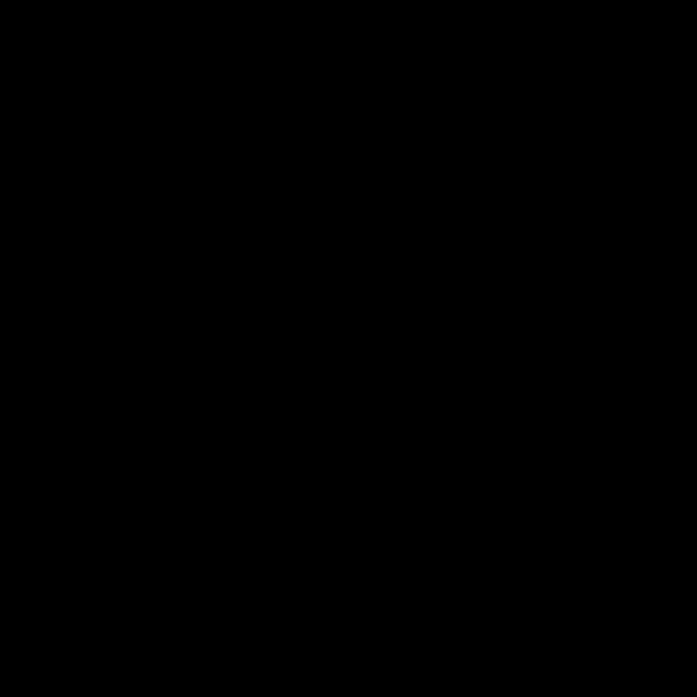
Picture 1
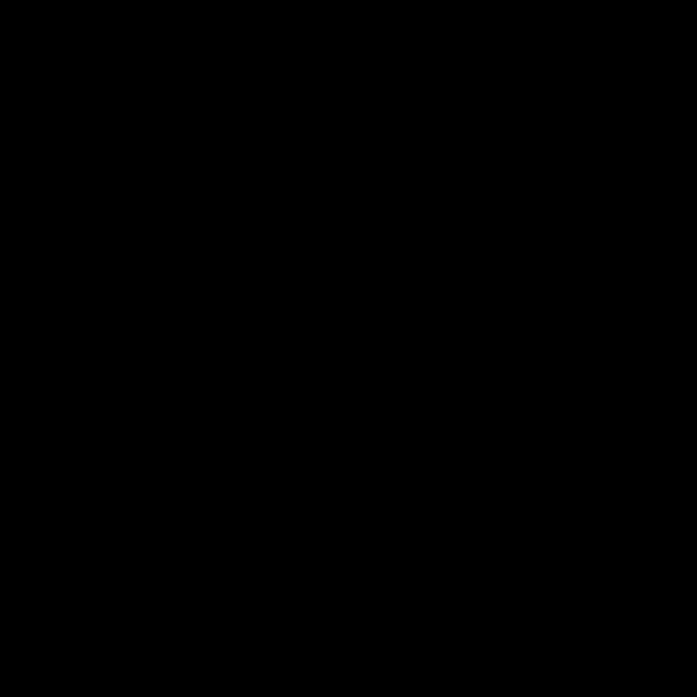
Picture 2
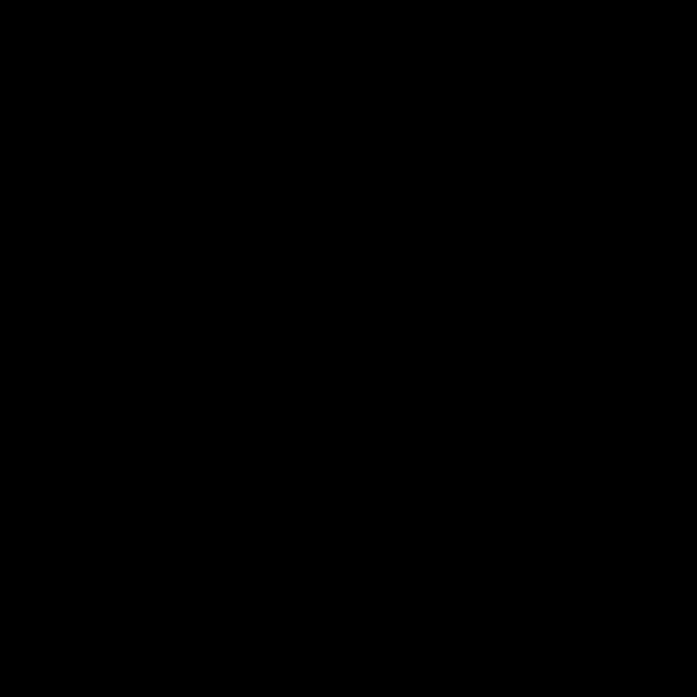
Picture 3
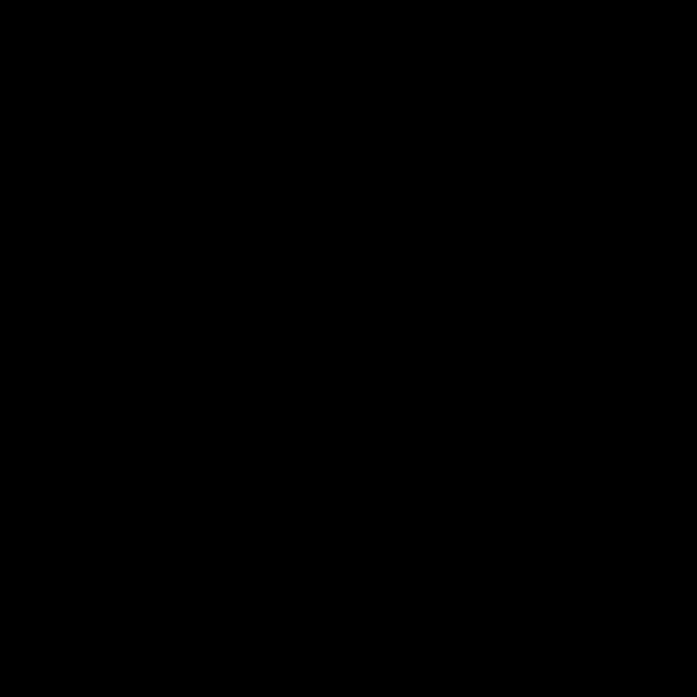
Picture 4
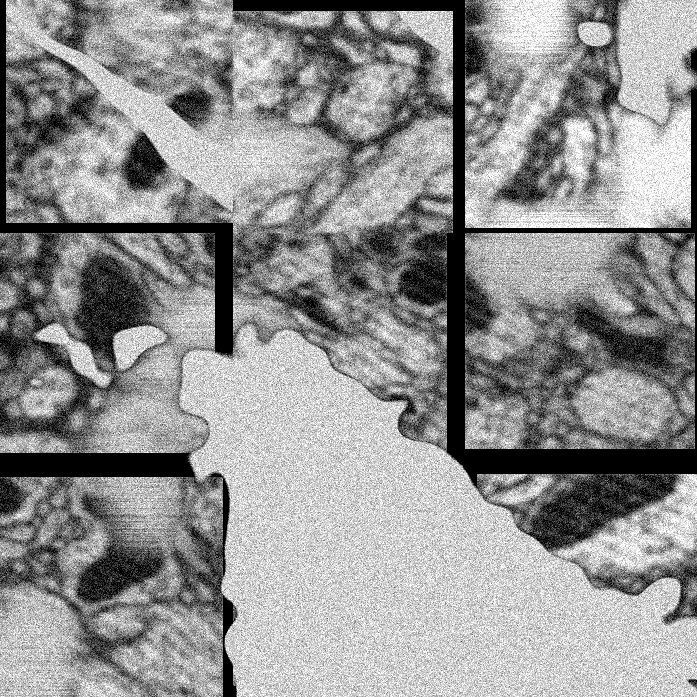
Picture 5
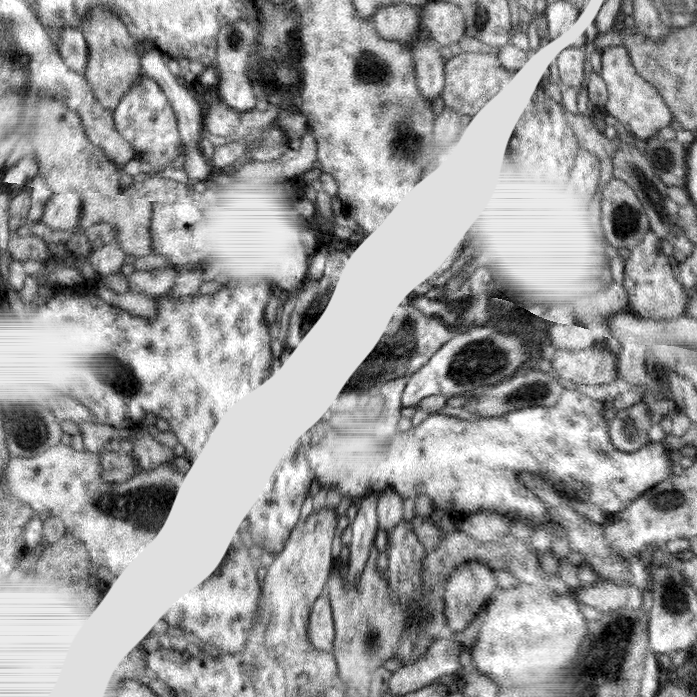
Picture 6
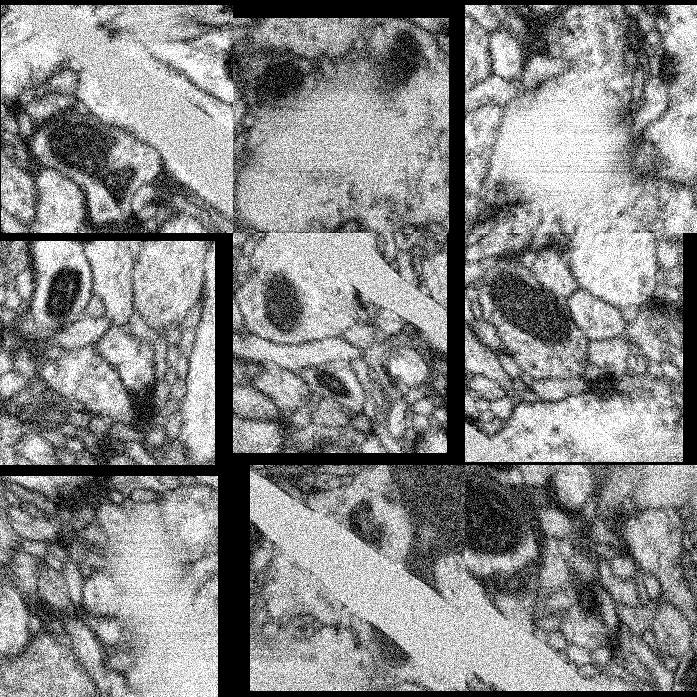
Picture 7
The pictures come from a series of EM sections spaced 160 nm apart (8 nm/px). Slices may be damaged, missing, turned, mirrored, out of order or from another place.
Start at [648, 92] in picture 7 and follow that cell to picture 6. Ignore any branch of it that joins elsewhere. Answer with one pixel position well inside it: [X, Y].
[254, 174]

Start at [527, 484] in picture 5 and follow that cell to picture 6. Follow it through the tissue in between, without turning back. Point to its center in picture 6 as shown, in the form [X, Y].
[428, 65]

